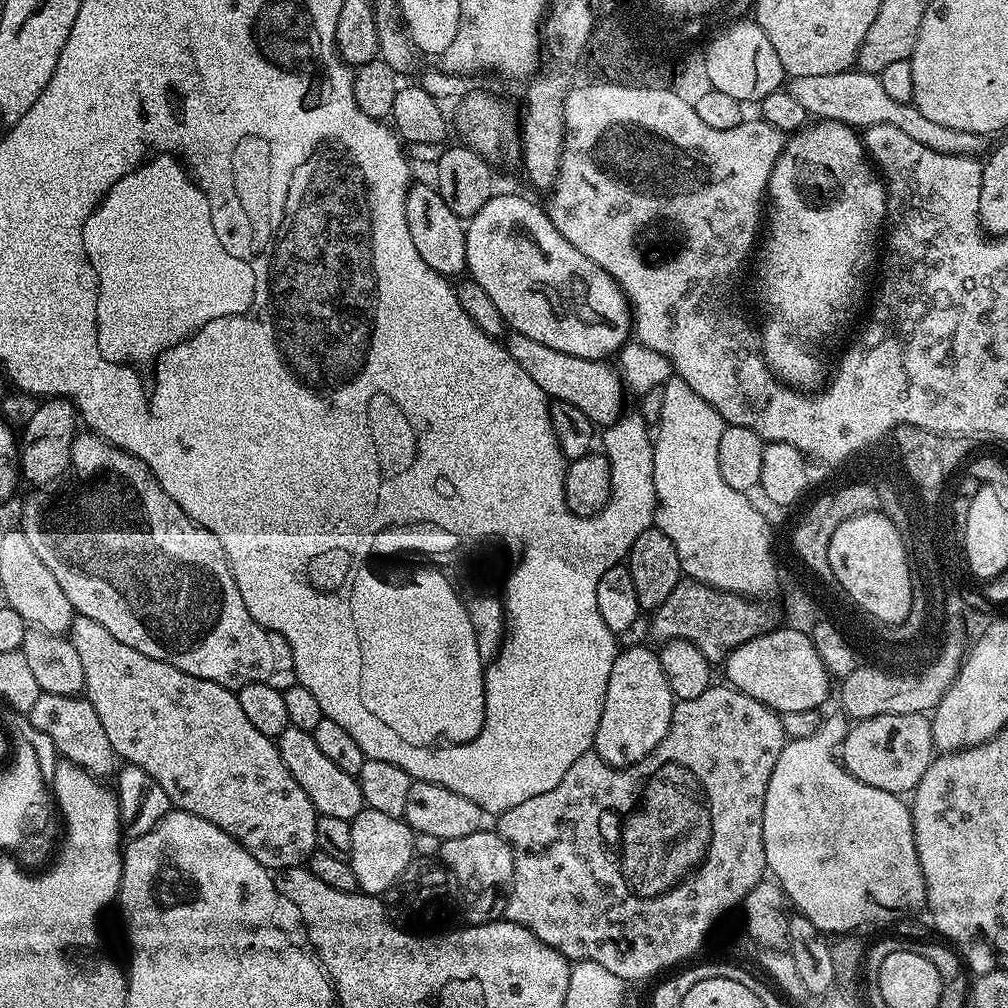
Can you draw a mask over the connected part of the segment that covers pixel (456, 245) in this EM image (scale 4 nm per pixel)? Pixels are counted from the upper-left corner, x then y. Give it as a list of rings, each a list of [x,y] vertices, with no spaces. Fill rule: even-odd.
[[[413,183],[406,194],[406,226],[410,226],[410,239],[418,254],[422,254],[422,262],[430,266],[439,276],[456,278],[465,271],[466,258],[466,224],[442,198],[442,194],[431,183]]]

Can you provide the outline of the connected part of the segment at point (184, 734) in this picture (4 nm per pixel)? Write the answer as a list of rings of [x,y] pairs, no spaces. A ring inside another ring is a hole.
[[[74,616],[70,639],[82,662],[86,698],[101,720],[106,738],[110,738],[113,753],[150,774],[166,792],[173,809],[214,822],[270,870],[303,865],[308,855],[317,851],[316,807],[306,798],[306,790],[294,782],[290,770],[286,770],[275,739],[256,730],[246,718],[233,689],[194,678],[194,674],[186,674],[178,666],[146,658],[146,654],[138,654],[126,642],[118,642],[106,626],[98,626],[98,622],[85,616]]]

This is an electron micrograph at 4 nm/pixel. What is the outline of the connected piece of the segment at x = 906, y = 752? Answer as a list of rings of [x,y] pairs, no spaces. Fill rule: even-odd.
[[[925,713],[918,714],[878,714],[874,718],[857,720],[851,725],[848,735],[839,745],[838,756],[846,771],[867,786],[897,794],[908,794],[922,782],[922,774],[932,764],[932,722]]]

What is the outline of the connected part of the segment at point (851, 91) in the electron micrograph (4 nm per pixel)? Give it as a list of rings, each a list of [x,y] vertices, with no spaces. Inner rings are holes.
[[[849,70],[838,74],[817,74],[811,78],[791,77],[787,81],[786,91],[794,94],[797,102],[808,111],[809,117],[816,120],[833,120],[848,124],[851,128],[863,130],[875,124],[898,126],[914,142],[922,142],[922,146],[930,146],[935,152],[955,152],[957,156],[980,154],[986,143],[985,137],[976,136],[972,132],[950,130],[950,126],[938,126],[938,122],[930,122],[915,104],[899,104],[886,94],[879,75],[874,72]]]

